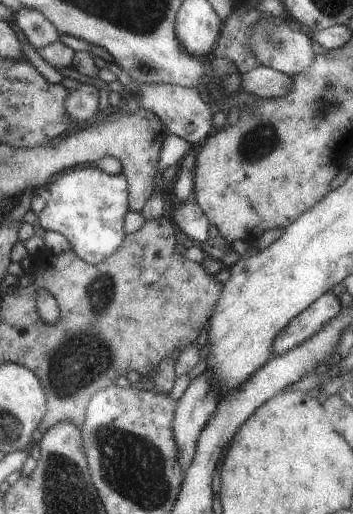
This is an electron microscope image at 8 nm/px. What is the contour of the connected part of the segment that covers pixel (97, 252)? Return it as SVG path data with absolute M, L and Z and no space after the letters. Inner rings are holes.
M94 168L65 170L48 186L45 206L37 212L35 226L39 231L63 234L76 256L85 263L95 265L112 254L123 236L123 218L128 212L127 180L122 173L109 175Z

